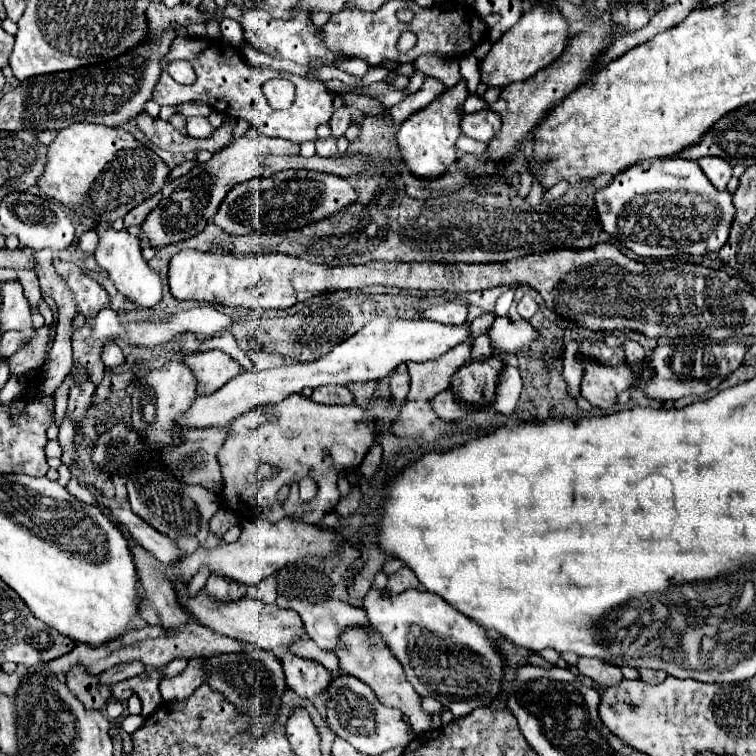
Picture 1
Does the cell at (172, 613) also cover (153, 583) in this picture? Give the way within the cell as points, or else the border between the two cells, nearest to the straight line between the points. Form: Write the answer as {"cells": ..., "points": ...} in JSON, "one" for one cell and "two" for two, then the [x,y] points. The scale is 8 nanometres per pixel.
{"cells":"one","points":[[168,612]]}

